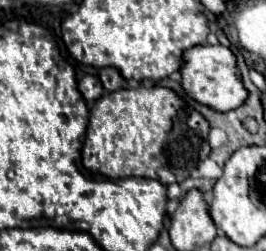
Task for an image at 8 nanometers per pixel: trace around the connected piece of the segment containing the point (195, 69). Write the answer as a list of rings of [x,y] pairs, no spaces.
[[[195,45],[183,53],[181,61],[183,61],[183,65],[179,69],[181,71],[181,87],[193,101],[197,101],[205,107],[211,107],[215,111],[231,111],[231,109],[237,109],[247,99],[247,91],[237,75],[235,55],[231,53],[229,47]]]

